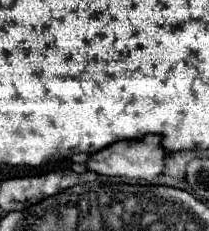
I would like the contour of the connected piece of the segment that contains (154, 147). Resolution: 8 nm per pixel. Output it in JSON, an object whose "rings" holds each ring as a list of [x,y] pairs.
{"rings":[[[159,134],[143,136],[141,140],[121,140],[87,160],[87,168],[105,176],[141,178],[151,182],[163,174],[167,152]]]}

